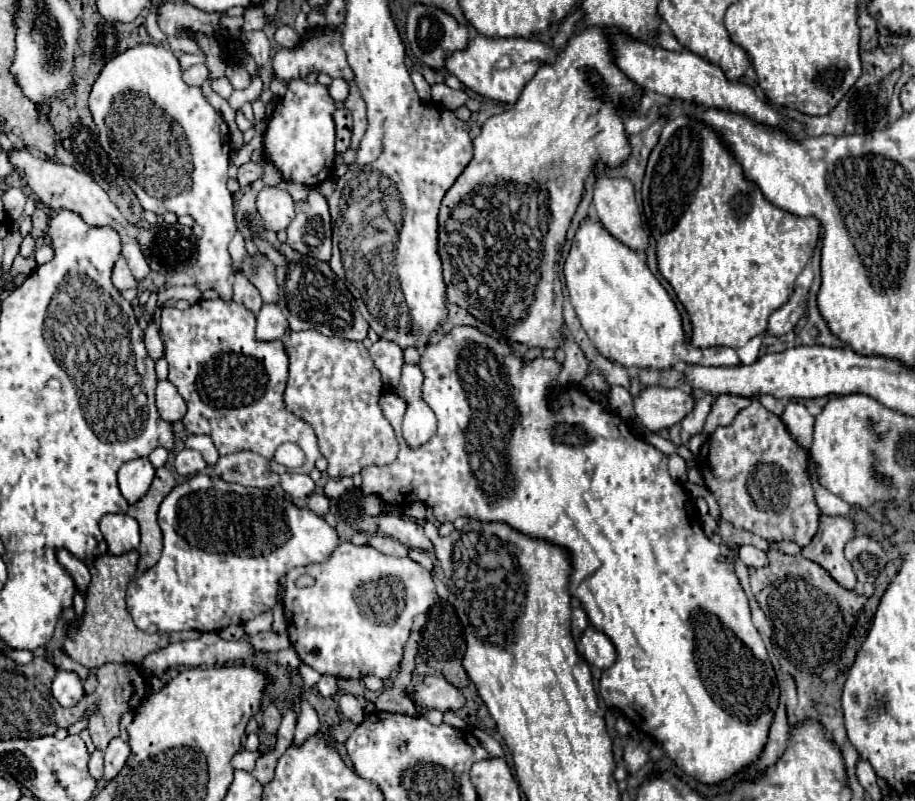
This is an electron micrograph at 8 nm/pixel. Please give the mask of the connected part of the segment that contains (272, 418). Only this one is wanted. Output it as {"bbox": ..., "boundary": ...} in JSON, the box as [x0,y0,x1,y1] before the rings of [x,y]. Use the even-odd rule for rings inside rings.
{"bbox":[161,298,321,474],"boundary":[[[217,298],[217,300],[201,300],[201,302],[193,304],[191,308],[183,310],[183,312],[177,310],[177,308],[165,306],[163,312],[161,312],[161,338],[163,338],[163,344],[165,344],[165,358],[167,358],[167,364],[169,364],[169,382],[177,388],[177,392],[179,392],[179,394],[183,396],[183,400],[187,402],[187,414],[185,414],[185,418],[183,418],[183,424],[185,424],[185,430],[187,430],[187,432],[211,436],[213,442],[215,442],[215,448],[219,450],[221,456],[223,456],[223,454],[237,452],[237,450],[253,450],[253,452],[257,452],[257,454],[269,458],[271,468],[273,468],[273,472],[277,472],[277,474],[283,474],[287,468],[273,462],[273,452],[277,450],[279,444],[283,444],[283,442],[293,442],[293,444],[297,444],[297,446],[305,452],[305,456],[307,456],[305,464],[303,464],[301,468],[295,468],[293,472],[297,472],[297,474],[309,474],[309,472],[315,468],[315,460],[321,456],[321,452],[319,452],[319,448],[317,448],[317,438],[315,438],[311,426],[309,426],[307,422],[299,420],[299,418],[293,418],[293,414],[289,414],[289,412],[285,410],[285,404],[283,404],[283,390],[285,390],[285,384],[287,384],[287,358],[285,358],[283,344],[281,344],[281,342],[259,342],[259,340],[255,338],[255,316],[253,316],[249,310],[245,310],[241,304],[235,304],[235,302],[223,302],[221,298]]]}

